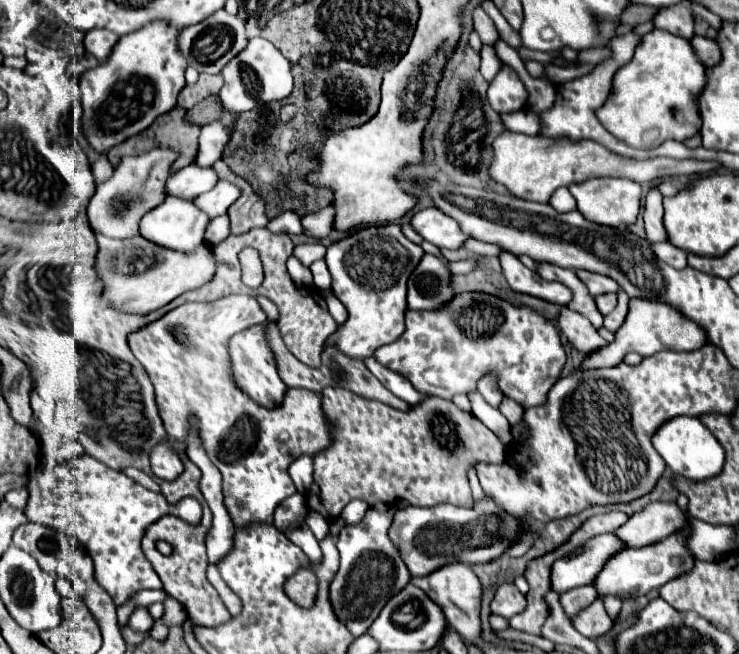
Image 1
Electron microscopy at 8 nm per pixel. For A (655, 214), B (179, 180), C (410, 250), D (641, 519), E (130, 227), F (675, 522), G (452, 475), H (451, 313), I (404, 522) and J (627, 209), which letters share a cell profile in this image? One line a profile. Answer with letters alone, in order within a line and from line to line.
A
B
C
D F
E
G
H
I
J

